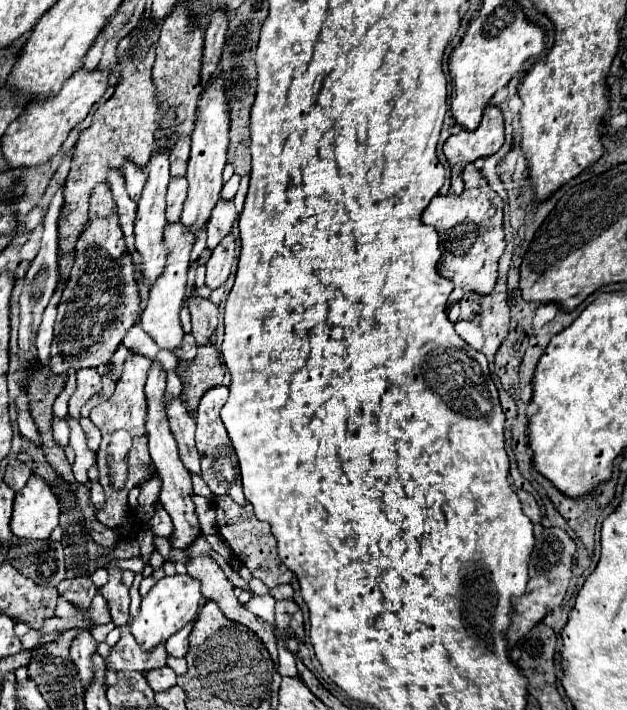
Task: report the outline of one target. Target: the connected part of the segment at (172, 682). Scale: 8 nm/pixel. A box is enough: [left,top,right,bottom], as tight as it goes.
[146,666,176,692]

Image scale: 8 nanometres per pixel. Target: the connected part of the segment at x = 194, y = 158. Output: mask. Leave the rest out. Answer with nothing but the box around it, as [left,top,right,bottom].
[180,76,228,240]

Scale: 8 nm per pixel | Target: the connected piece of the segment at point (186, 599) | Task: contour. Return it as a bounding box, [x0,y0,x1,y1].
[130,574,202,652]

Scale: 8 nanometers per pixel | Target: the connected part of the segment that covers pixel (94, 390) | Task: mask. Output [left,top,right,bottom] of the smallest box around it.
[70,368,102,418]

